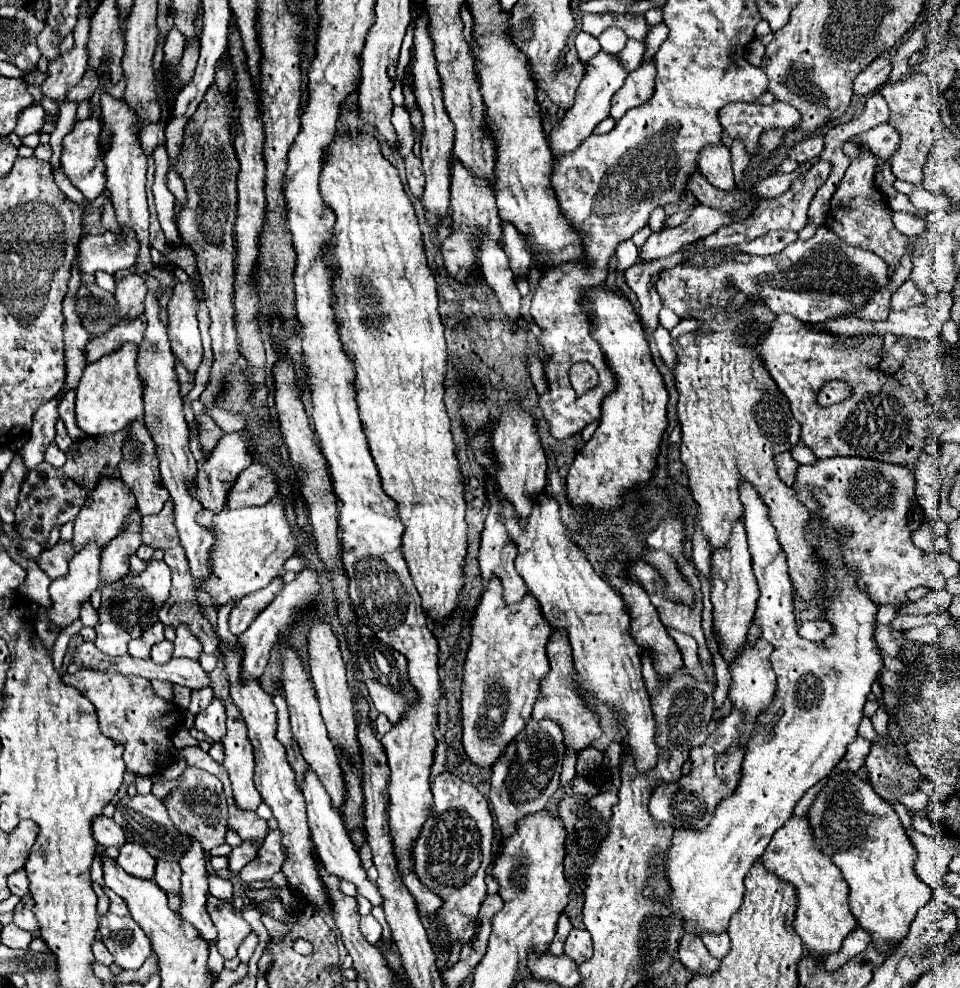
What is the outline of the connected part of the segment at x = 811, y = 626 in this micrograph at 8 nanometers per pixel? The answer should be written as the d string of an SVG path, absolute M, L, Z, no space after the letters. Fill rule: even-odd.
M811 620L811 622L803 622L803 626L799 628L799 635L812 642L820 642L824 640L833 630L829 620Z

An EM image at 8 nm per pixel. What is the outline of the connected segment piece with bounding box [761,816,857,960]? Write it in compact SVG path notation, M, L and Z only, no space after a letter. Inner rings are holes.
M793 816L785 828L773 834L773 840L761 860L769 872L775 872L781 880L795 882L797 886L799 906L793 928L801 936L805 950L819 960L841 950L841 942L857 928L857 920L847 906L847 884L843 882L841 868L817 850L807 816Z

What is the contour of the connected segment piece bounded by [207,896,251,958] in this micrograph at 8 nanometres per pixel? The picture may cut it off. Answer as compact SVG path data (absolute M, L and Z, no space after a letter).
M209 896L209 916L213 920L213 924L219 930L219 938L217 938L217 948L221 952L223 958L235 958L237 956L237 948L243 942L243 938L251 932L251 926L233 912L231 904L217 900L213 896Z

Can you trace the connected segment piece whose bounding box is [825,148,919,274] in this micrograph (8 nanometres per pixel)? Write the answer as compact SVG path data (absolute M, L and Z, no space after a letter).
M861 148L861 156L851 162L851 166L847 168L841 184L837 186L837 190L831 198L831 210L829 210L825 226L831 232L835 232L841 240L845 240L847 244L865 248L865 250L877 254L889 266L889 274L893 274L899 268L905 254L909 254L911 258L915 256L919 238L905 236L895 228L893 210L887 206L885 196L875 188L873 176L875 176L875 156L869 150Z

